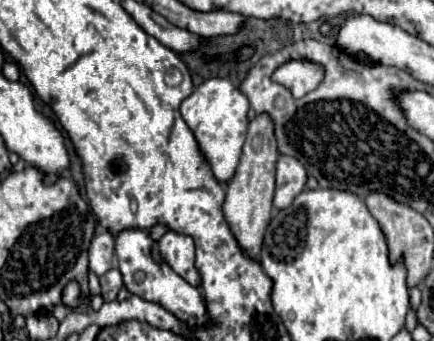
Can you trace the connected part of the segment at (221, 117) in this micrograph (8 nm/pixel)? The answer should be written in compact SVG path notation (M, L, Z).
M212 77L206 79L194 93L182 101L180 105L180 115L192 129L204 157L208 159L214 177L224 183L230 181L230 177L236 171L244 137L246 137L246 127L248 127L248 99L240 89L230 81L222 77Z

